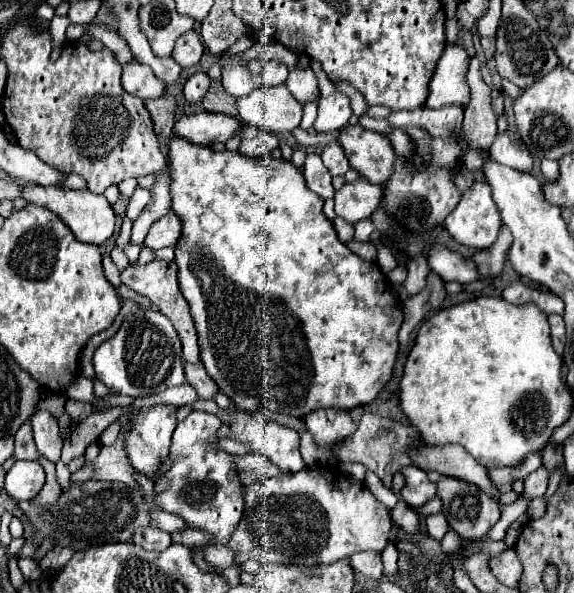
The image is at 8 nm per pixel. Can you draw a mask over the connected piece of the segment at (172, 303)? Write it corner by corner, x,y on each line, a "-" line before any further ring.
152,260
150,264
138,268
138,266
128,266
124,272
122,272
122,282
132,288
134,292
146,296
152,306
156,310
160,310
166,318
170,318
170,322
174,324
180,340
182,340
182,348
184,348
184,362
186,364
198,364
200,358
200,350
198,350
198,336
196,336
196,328
194,328
194,322
192,322
192,316
190,316
190,308
188,308
188,302
184,300
180,288
178,288
178,280
176,280
176,266
174,262
160,262
160,260

